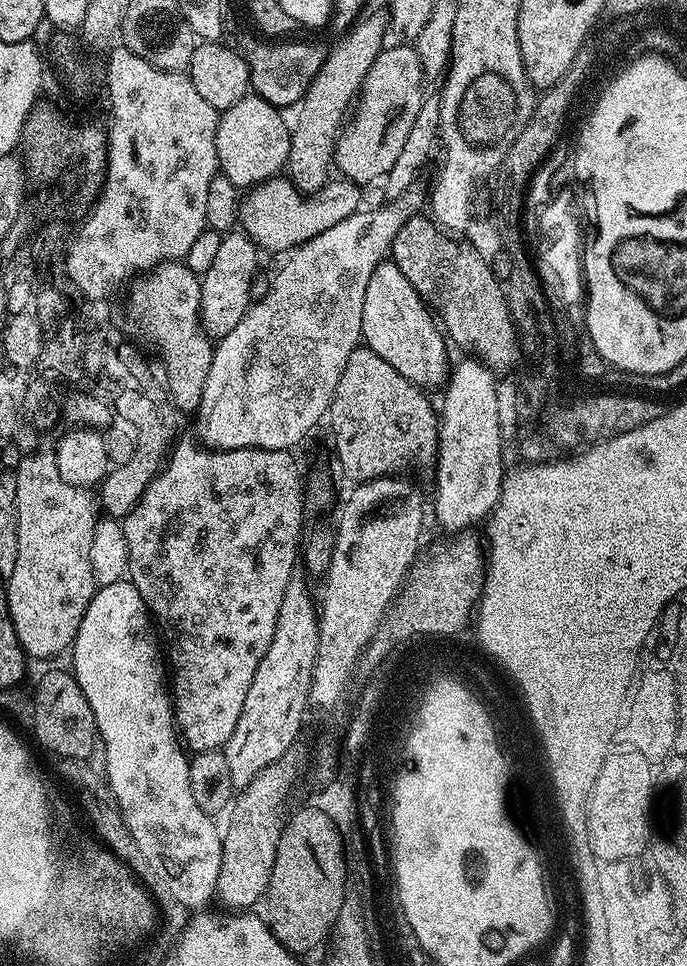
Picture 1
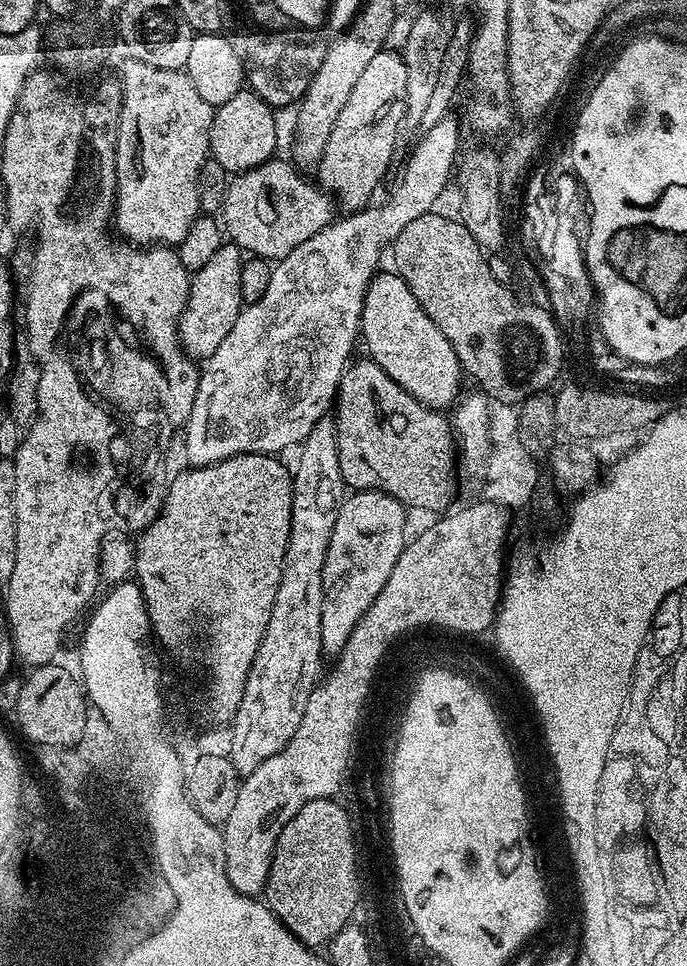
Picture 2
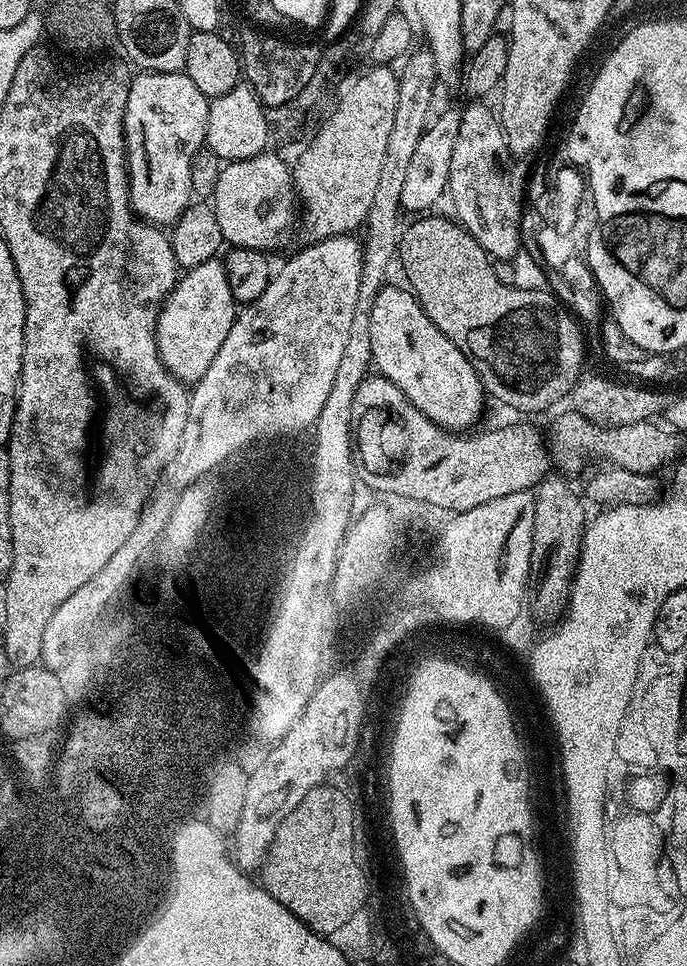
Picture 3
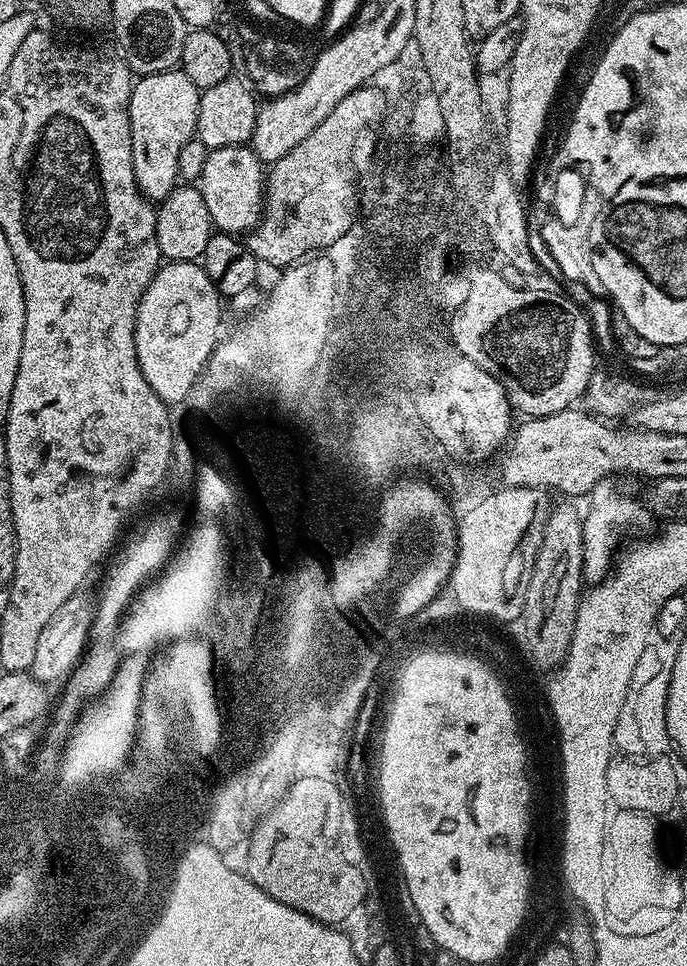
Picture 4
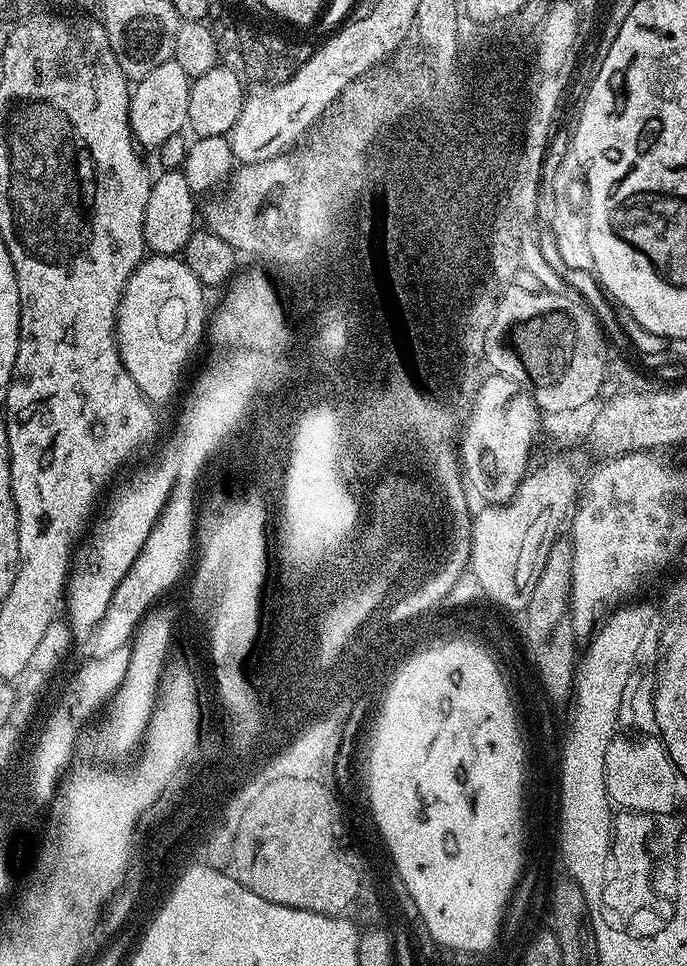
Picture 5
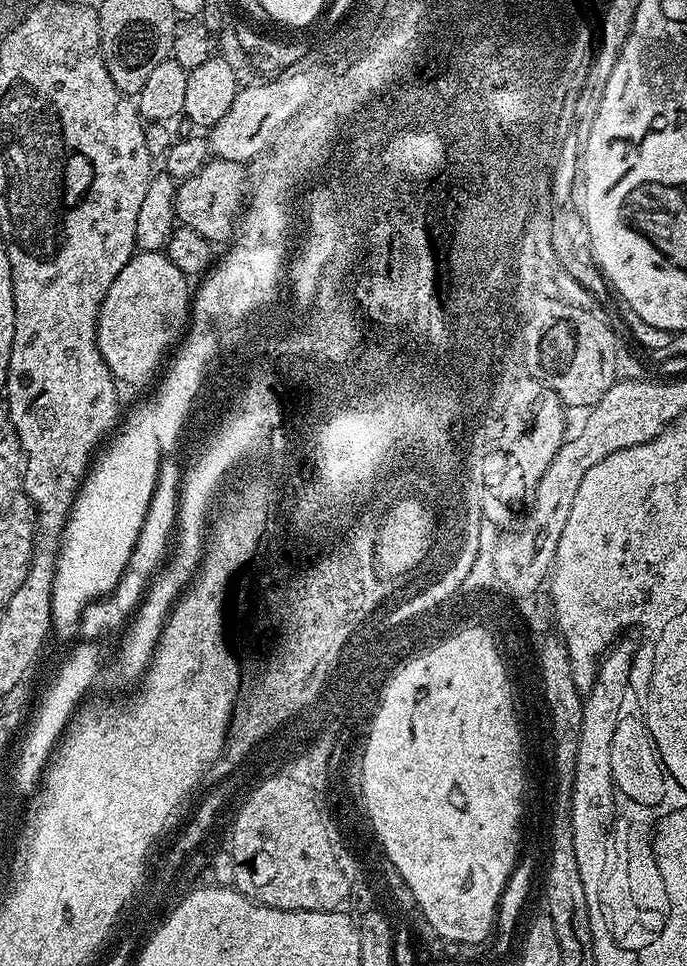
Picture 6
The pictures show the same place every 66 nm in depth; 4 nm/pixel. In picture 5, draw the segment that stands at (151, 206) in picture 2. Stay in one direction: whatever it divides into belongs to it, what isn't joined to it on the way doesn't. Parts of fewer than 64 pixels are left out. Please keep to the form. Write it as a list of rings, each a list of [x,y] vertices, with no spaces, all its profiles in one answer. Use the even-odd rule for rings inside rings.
[[[169,58],[162,62],[162,66],[150,70],[141,80],[135,81],[131,89],[132,101],[130,102],[130,124],[132,135],[136,138],[136,143],[141,149],[158,150],[172,135],[178,135],[185,131],[188,123],[188,111],[190,110],[190,90],[192,80],[178,66],[178,62]]]

